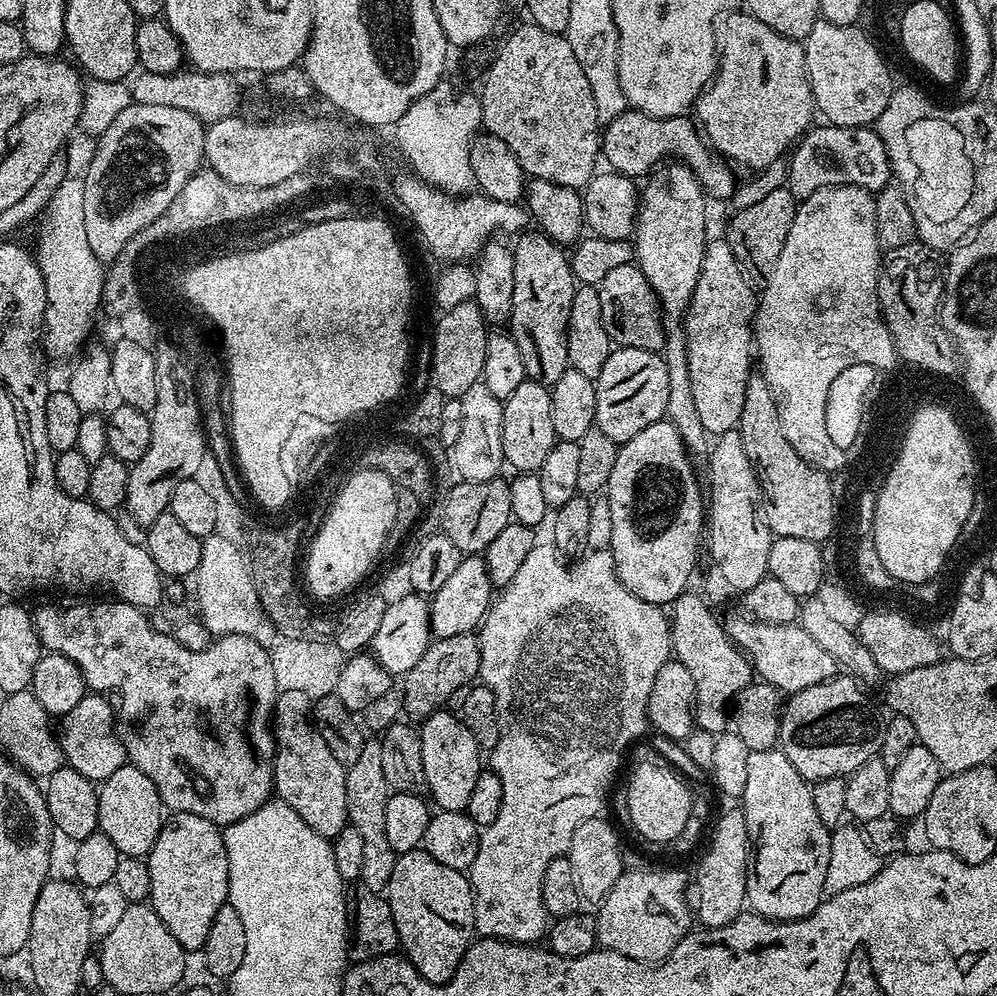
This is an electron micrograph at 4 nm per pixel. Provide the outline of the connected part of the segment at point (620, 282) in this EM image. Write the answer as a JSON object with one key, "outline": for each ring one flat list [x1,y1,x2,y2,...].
{"outline":[[635,263,617,266,606,274,606,278,602,278,598,287,602,298,602,322,613,345,659,353,664,346,660,303,639,266]]}

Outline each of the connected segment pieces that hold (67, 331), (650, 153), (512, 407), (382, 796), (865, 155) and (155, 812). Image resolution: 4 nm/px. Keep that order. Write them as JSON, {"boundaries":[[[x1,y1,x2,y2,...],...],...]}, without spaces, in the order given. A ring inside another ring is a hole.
{"boundaries":[[[60,190,45,208,34,247,36,264,46,288,42,348,52,358,74,355,87,338,95,314,99,313,104,284,103,263,93,255,87,241,83,203]],[[635,110,623,112,620,117,603,125,600,137,603,163,608,163,605,165,611,171,620,172,624,176,644,178,661,162,675,157,679,163,685,164,694,173,701,188,711,199,713,196,720,202,727,201,734,189,733,165,713,149,702,135,701,129,691,119,690,121,688,119,687,115,682,115,659,120]],[[525,378,522,386,517,386,514,394,504,401,502,414,502,450,505,465,517,473,539,473,542,462,546,462,546,454,558,443,554,434,554,425,550,415,550,398,552,393,549,385,539,384,537,380]],[[376,738,365,739,362,754,358,754,358,762,346,768,346,802,348,803,348,823,362,837,363,861,359,883,369,892,383,893,390,882,390,874,394,871,397,853,386,842,386,802,390,789,386,782,386,774,382,774,382,750]],[[827,122,819,126,813,126,796,141,790,152,788,160,788,182,787,188,791,190,797,201,810,198,814,190,822,190,830,186,858,186,862,190,873,194,881,192,883,188,889,187,893,179,892,163,886,154,886,146,882,142,880,133,875,127,865,126,863,128,839,128]],[[126,762,121,768,114,770,110,778,102,781,96,797,99,831,104,832,110,842,114,842,121,856,147,857,166,819,166,809,160,802,154,782,150,782,150,778,142,774,142,770]]]}

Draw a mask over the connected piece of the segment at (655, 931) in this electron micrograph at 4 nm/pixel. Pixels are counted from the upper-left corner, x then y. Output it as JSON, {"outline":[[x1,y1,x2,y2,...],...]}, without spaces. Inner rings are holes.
{"outline":[[676,868,624,871,595,909,597,945,605,952,617,952,649,966,661,963,693,927,694,916,686,895,689,888,689,877]]}

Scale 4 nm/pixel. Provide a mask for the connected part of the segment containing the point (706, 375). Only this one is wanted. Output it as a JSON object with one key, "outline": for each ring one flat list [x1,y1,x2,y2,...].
{"outline":[[709,239,704,245,702,270,698,274,698,286,694,286,694,298,690,298,688,313,684,316,686,346,684,357,690,370,690,386,694,393,694,406,709,434,733,431,742,418,742,402,746,402,746,382,754,372,754,321,756,319,757,293,748,285,749,277,740,267,734,250,727,239]]}

